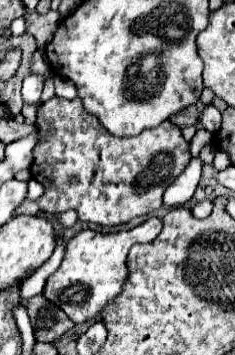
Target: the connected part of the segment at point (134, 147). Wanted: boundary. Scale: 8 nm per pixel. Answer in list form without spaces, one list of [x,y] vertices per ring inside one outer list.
[[[60,96],[40,104],[40,120],[48,120],[56,128],[48,140],[36,146],[32,164],[32,178],[42,182],[46,192],[36,202],[24,202],[16,214],[36,214],[38,210],[54,214],[74,208],[82,222],[120,226],[160,208],[164,190],[184,172],[192,158],[182,130],[170,120],[138,136],[118,138],[104,130],[96,116],[86,112],[80,98],[66,100]]]

